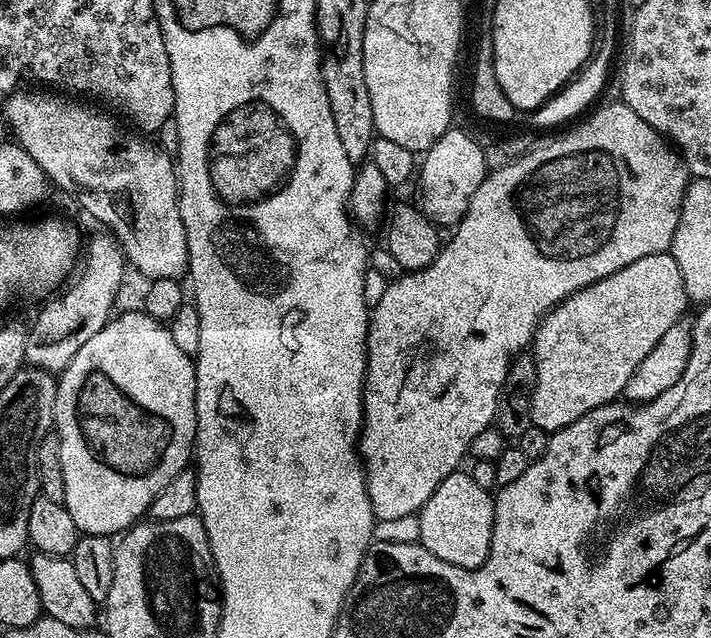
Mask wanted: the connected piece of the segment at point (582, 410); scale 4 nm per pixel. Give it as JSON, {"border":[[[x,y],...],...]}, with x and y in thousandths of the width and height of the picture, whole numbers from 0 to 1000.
{"border":[[[944,393],[909,398],[909,404],[897,404],[897,411],[886,411],[886,417],[875,417],[875,423],[869,423],[864,429],[858,429],[819,455],[813,455],[805,464],[797,464],[789,476],[782,478],[759,503],[759,513],[754,516],[751,528],[751,547],[754,545],[754,552],[751,550],[754,603],[748,619],[748,669],[761,671],[765,677],[775,680],[790,674],[796,668],[802,668],[805,661],[813,661],[813,655],[819,655],[830,643],[835,643],[848,633],[862,632],[876,616],[880,599],[886,599],[886,589],[892,586],[892,580],[897,580],[897,572],[903,569],[903,561],[909,561],[909,555],[914,555],[914,549],[920,549],[920,542],[925,542],[925,534],[931,530],[931,524],[937,524],[937,517],[942,517],[942,511],[948,511],[955,502],[963,500],[965,491],[962,487],[968,481],[970,481],[970,472],[965,461],[965,448],[959,442],[959,423],[954,423],[954,411],[948,411]]]}

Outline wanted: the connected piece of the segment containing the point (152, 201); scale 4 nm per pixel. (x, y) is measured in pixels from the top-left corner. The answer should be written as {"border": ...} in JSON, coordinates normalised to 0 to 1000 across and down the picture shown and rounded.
{"border":[[[56,135],[41,138],[45,138],[41,144],[24,141],[4,158],[6,182],[23,205],[21,224],[34,232],[53,260],[59,260],[77,293],[80,288],[90,301],[101,299],[108,317],[141,354],[149,354],[169,381],[169,390],[184,418],[187,414],[200,431],[208,433],[210,440],[228,436],[253,439],[264,423],[264,375],[253,340],[250,263],[243,246],[235,245],[218,224],[207,226],[201,212],[179,199],[167,201],[150,174],[134,176],[111,155]]]}

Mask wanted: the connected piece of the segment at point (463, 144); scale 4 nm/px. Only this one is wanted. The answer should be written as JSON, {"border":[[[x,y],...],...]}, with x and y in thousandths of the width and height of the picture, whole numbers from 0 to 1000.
{"border":[[[632,199],[630,205],[595,240],[588,257],[588,284],[591,282],[591,313],[588,324],[599,343],[615,354],[632,351],[640,354],[655,335],[667,298],[678,292],[684,274],[681,260],[681,232],[669,227],[650,202]]]}

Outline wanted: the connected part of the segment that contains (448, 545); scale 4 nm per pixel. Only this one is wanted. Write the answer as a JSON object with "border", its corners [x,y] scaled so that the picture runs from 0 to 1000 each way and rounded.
{"border":[[[657,738],[634,740],[622,755],[622,762],[616,762],[616,768],[610,768],[610,774],[605,774],[605,781],[588,804],[591,812],[589,851],[595,853],[599,862],[605,862],[605,868],[610,868],[615,878],[622,879],[626,887],[675,890],[684,881],[692,861],[696,804],[695,777],[688,766],[672,762],[672,755],[667,755],[667,749]]]}

